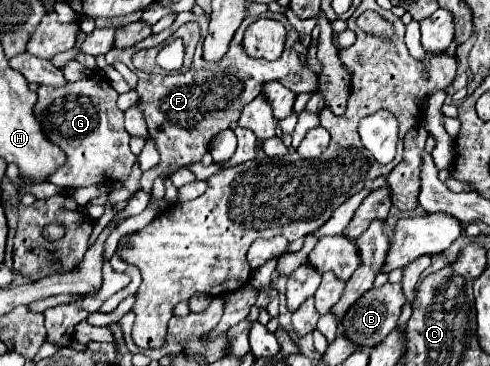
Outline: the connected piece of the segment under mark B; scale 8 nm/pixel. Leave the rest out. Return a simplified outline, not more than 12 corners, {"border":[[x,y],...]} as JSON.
{"border":[[400,283],[370,289],[346,313],[342,333],[362,349],[384,341],[400,317]]}

